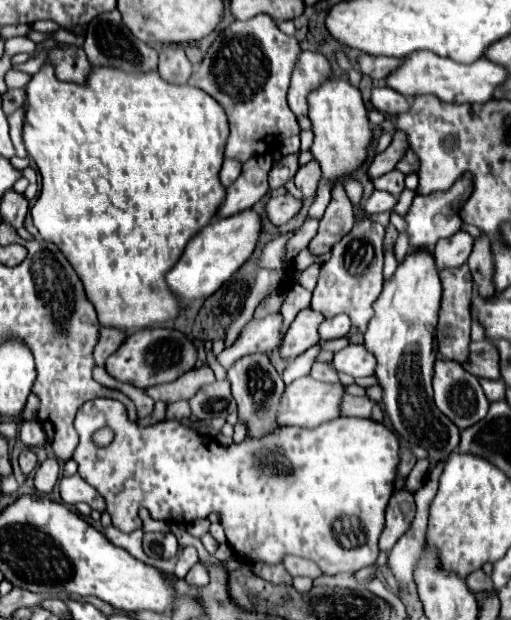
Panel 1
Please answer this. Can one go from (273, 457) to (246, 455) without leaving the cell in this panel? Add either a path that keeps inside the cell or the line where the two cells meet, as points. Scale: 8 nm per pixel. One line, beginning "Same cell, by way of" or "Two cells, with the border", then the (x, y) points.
Same cell, by way of (260, 457)

